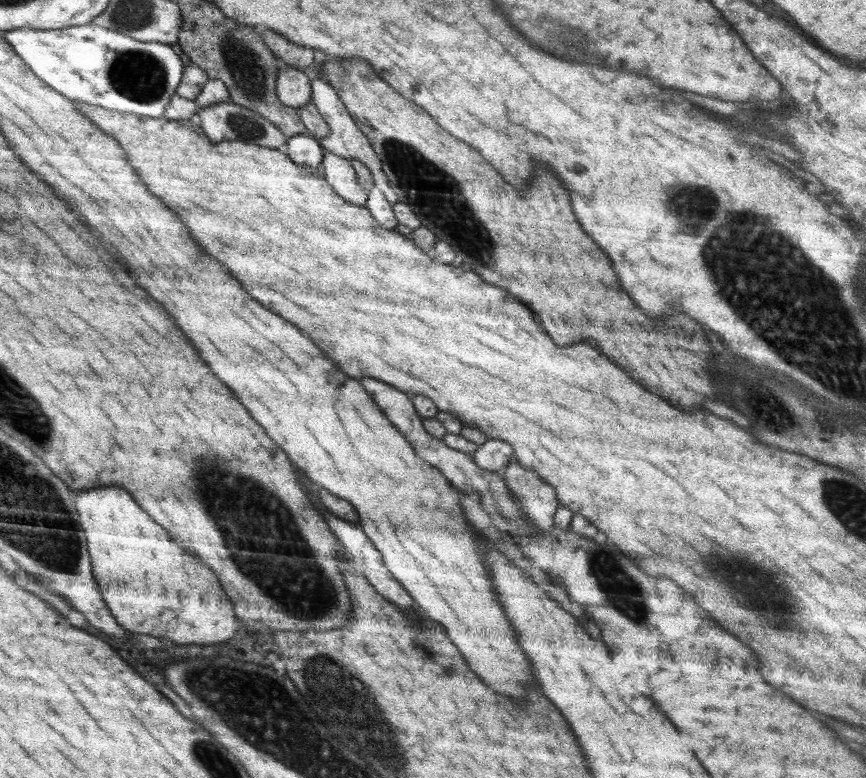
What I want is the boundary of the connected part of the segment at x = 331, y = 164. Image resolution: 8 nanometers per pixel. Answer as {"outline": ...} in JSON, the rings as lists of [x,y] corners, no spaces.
{"outline":[[[323,149],[323,159],[319,171],[338,196],[352,204],[365,206],[368,191],[358,182],[349,159],[344,159]]]}

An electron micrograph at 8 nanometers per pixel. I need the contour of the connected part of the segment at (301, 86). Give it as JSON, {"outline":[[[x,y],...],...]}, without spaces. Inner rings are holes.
{"outline":[[[284,66],[277,74],[276,94],[286,106],[299,109],[311,101],[311,79],[313,73],[308,70]]]}

